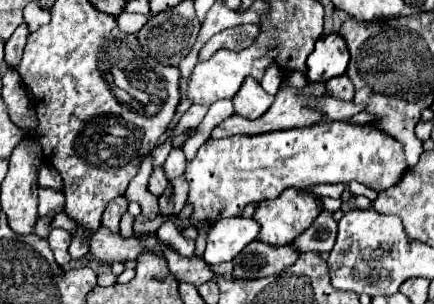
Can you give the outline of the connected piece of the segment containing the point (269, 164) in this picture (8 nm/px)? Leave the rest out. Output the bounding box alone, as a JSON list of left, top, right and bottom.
[186,121,408,221]

